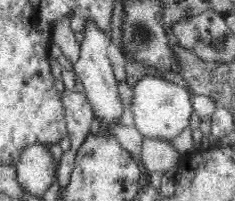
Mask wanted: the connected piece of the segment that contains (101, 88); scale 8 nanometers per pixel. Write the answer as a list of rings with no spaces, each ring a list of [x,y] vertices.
[[[90,21],[86,25],[83,35],[83,41],[80,43],[79,60],[75,62],[74,71],[84,85],[84,93],[91,105],[94,116],[99,119],[99,122],[106,124],[106,126],[115,126],[119,122],[125,107],[121,103],[118,81],[108,56],[109,51],[112,50],[109,32],[105,33],[101,29],[97,29],[95,23]]]

